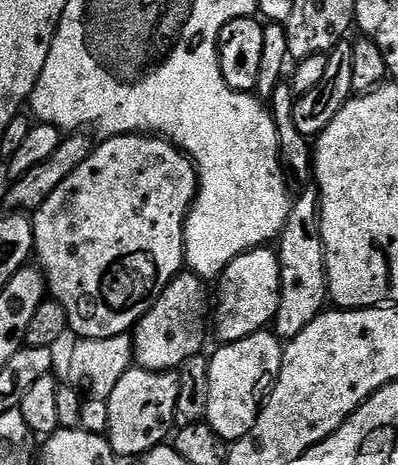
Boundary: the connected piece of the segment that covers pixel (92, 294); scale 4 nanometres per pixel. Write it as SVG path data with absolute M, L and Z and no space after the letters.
M116 134L99 141L94 149L90 151L88 160L44 200L44 204L33 215L34 224L34 254L40 263L40 269L46 276L48 294L53 301L59 302L68 316L68 327L74 330L79 339L108 338L129 335L134 327L138 325L144 315L152 308L152 304L168 288L173 278L177 278L184 266L184 255L186 252L186 216L190 212L190 205L198 194L198 172L188 155L172 142L166 141L161 136L150 134Z

